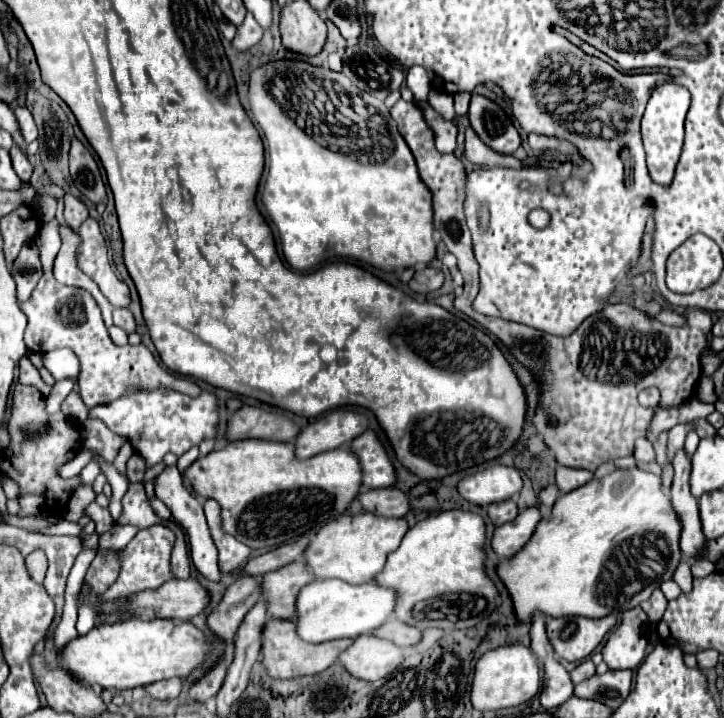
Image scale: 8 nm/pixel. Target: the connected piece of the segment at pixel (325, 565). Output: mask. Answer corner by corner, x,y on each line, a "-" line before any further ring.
361,512
357,516
341,516
325,524
315,540
309,544
305,558
309,568
317,578
339,578
349,584
363,584
373,580
385,566
389,552
397,550
401,538
409,530
405,518
385,518
371,512

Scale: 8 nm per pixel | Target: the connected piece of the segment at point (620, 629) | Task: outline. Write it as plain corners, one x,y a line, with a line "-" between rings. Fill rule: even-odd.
637,606
623,614
623,622
611,632
603,646
603,660
611,670
637,668
645,658
647,648
647,614

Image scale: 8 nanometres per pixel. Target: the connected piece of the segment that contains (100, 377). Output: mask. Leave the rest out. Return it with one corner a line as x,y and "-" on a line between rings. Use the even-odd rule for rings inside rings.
57,218
43,224
43,228
35,240
39,254
41,254
41,262
43,262
43,276
41,276
39,284
35,286
31,298
21,304
21,310
29,318
29,324
25,330
27,348
33,352
47,352
47,350
69,346
79,356
79,362
81,362
79,394
81,394
81,400
85,402
87,408
115,400
125,390
125,384
151,386
151,388
165,386
165,388
173,388
177,392
185,392
189,396
199,396
201,388
191,378
173,374
167,368
159,366
157,360
153,358
151,350
145,344
117,346
111,340
111,336
103,324
101,310
95,304
95,300
91,298
91,294
81,290
81,288
63,286
53,278
53,272
51,272
53,260
61,248
59,226
61,224

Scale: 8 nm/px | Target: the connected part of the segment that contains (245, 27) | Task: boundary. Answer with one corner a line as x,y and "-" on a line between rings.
247,14
245,22
241,24
241,28
237,28
237,36
233,38
231,44
233,44
233,48
235,48
237,52
245,52
245,50
249,50
251,46
255,46
255,44
261,40
261,36
263,36
261,26
253,20
253,16

